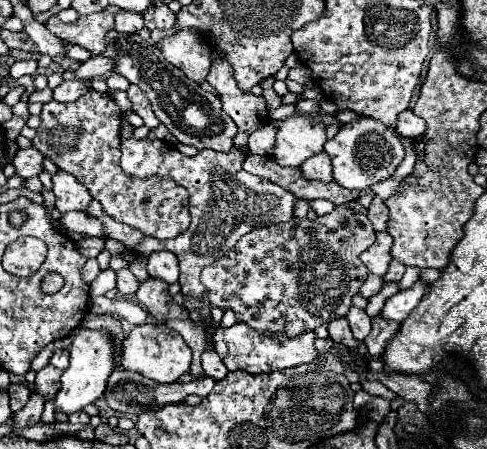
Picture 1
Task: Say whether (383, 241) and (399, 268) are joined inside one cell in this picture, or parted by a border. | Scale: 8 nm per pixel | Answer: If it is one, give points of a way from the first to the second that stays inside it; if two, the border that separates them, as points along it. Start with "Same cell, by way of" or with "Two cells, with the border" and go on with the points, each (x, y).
Two cells, with the border (384, 278), (387, 274), (389, 263), (391, 262), (392, 257)

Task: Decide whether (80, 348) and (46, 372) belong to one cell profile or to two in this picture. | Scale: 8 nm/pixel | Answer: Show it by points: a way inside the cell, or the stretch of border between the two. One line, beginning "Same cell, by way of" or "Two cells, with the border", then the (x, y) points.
Two cells, with the border (54, 400), (60, 389), (62, 372)

